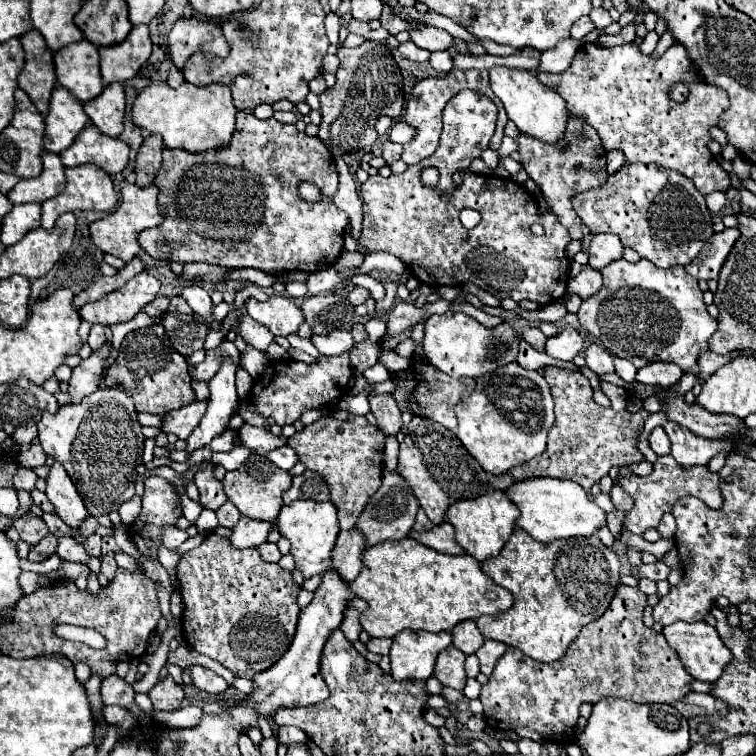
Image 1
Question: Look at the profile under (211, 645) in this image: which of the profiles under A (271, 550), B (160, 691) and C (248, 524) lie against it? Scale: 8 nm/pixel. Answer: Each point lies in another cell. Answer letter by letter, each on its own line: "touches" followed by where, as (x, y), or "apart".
A: touches (263, 557)
B: apart
C: touches (240, 548)

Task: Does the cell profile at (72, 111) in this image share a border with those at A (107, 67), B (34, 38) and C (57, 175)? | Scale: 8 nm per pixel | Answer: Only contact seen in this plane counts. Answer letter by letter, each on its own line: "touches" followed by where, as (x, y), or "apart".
A: apart
B: touches (49, 99)
C: touches (51, 151)

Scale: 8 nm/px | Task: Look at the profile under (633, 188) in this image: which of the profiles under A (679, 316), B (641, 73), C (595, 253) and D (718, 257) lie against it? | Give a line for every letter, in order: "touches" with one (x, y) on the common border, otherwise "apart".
A: touches (660, 266)
B: touches (671, 169)
C: touches (613, 234)
D: touches (699, 249)

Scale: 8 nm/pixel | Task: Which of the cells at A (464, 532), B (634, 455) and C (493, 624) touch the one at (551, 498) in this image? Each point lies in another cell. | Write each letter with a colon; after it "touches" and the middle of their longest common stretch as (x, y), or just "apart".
A: touches (515, 506)
B: touches (555, 478)
C: touches (552, 540)

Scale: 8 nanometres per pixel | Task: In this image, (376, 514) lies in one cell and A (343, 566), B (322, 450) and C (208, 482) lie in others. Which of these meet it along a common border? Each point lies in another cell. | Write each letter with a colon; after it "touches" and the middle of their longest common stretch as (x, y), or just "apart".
A: touches (363, 534)
B: touches (371, 496)
C: apart

